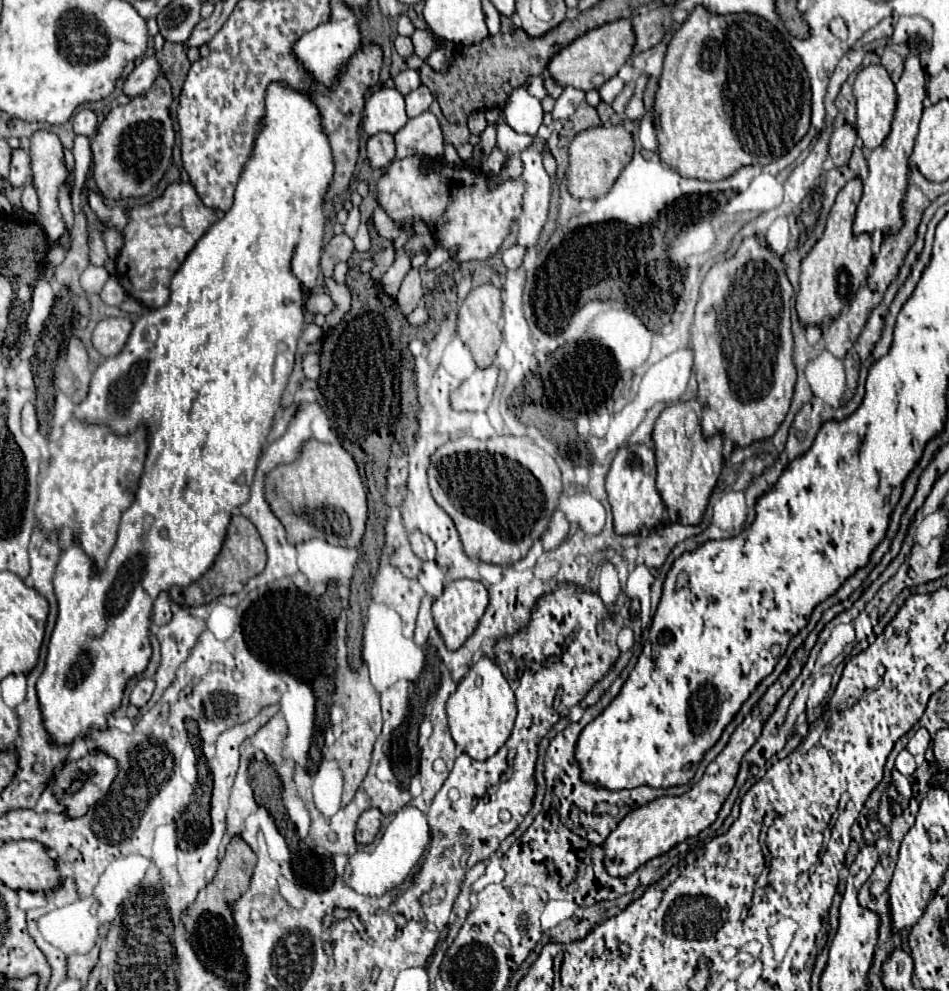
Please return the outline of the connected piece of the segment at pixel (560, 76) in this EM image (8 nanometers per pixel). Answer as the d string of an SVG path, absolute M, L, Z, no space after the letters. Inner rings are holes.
M622 18L616 22L608 22L606 26L590 30L590 34L584 34L582 38L574 40L566 50L560 50L554 56L554 62L550 62L548 72L562 87L574 86L584 92L598 90L604 82L614 78L618 70L632 58L636 44L636 34L632 20Z

